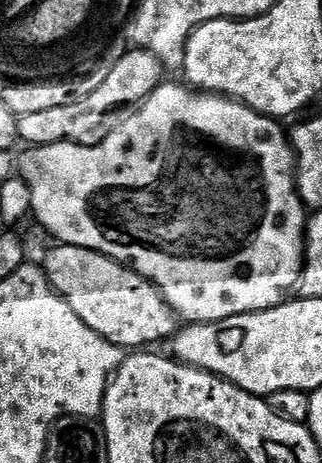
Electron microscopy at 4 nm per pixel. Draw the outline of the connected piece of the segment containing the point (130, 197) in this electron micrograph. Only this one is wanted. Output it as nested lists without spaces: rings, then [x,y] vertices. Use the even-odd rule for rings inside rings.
[[[161,82],[149,99],[131,113],[125,114],[105,134],[101,143],[83,147],[80,143],[55,143],[32,147],[20,163],[19,174],[32,191],[31,214],[56,238],[57,244],[69,243],[110,257],[115,263],[129,267],[143,279],[148,279],[168,302],[168,308],[185,324],[217,323],[226,317],[238,317],[251,311],[265,311],[289,298],[288,287],[295,288],[304,271],[304,232],[306,208],[296,190],[296,165],[289,136],[281,124],[269,115],[250,109],[238,99],[214,95],[176,83]]]

